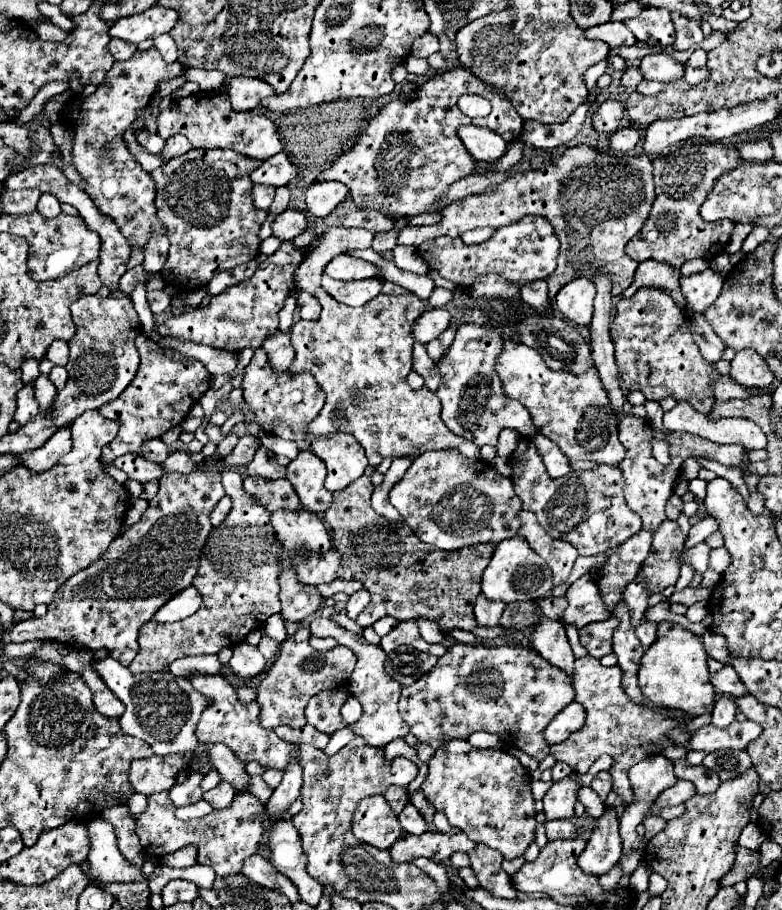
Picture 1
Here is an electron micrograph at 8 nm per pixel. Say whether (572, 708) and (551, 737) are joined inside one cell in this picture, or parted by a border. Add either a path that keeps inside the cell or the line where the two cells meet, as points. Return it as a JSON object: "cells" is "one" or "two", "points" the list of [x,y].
{"cells":"one","points":[[555,737]]}

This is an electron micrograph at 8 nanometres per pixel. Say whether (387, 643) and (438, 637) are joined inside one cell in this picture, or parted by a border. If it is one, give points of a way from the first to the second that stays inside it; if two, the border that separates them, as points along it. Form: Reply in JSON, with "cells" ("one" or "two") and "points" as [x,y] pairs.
{"cells":"two","points":[[416,620],[420,629],[421,637],[423,637],[423,639],[427,643],[443,644]]}

